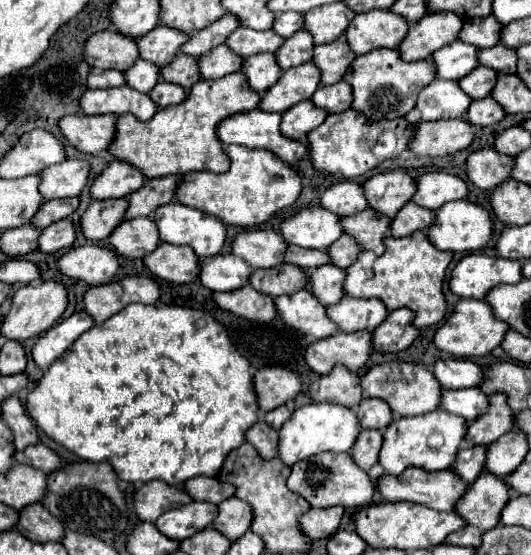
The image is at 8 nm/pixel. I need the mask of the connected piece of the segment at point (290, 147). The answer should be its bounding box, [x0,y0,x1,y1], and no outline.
[218,109,308,165]

